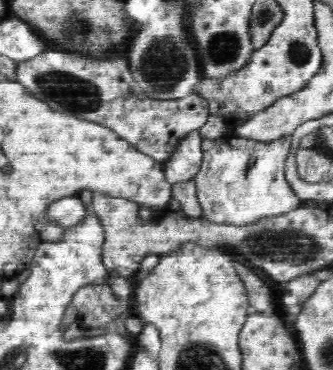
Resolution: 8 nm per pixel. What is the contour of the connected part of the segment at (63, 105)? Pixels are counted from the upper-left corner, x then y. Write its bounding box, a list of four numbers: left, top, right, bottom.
[16,50,211,162]

